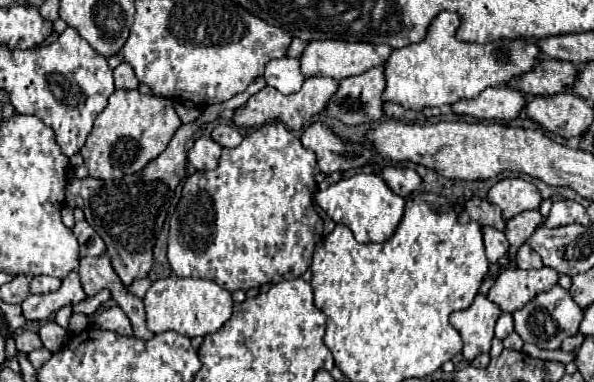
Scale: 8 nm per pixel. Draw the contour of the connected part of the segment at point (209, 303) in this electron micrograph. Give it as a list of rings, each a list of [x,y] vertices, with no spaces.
[[[169,275],[163,279],[157,279],[147,289],[147,295],[143,299],[145,313],[147,313],[147,327],[153,333],[165,333],[165,331],[177,331],[185,337],[197,337],[215,333],[223,327],[223,323],[231,317],[233,311],[233,299],[231,293],[223,287],[219,287],[215,281],[209,279],[183,279],[177,275]]]

